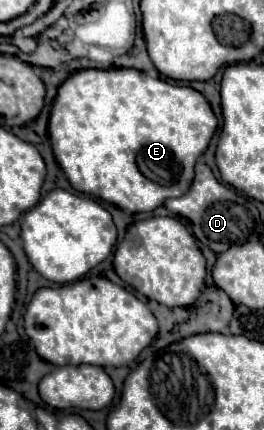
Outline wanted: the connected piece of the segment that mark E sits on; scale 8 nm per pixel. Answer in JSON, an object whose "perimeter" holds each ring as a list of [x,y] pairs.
{"perimeter":[[[134,68],[80,70],[60,88],[52,104],[48,136],[54,156],[74,190],[92,194],[126,212],[152,212],[164,200],[188,192],[194,178],[194,164],[204,154],[218,120],[206,98],[188,88],[162,78],[150,78]]]}

